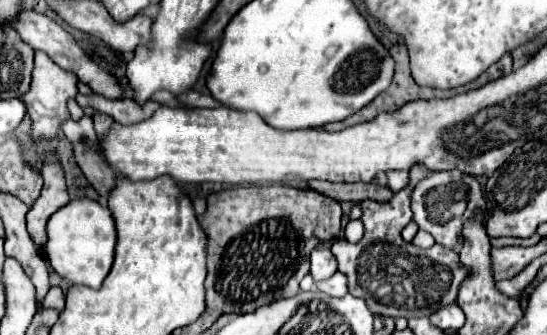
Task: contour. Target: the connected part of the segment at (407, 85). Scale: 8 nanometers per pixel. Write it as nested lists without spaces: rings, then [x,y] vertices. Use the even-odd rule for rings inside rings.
[[[395,44],[391,46],[393,56],[395,56],[395,78],[391,82],[391,86],[377,96],[377,100],[373,100],[369,106],[361,108],[361,112],[355,112],[353,116],[341,120],[341,122],[331,122],[325,124],[323,130],[327,132],[337,132],[349,126],[355,126],[359,122],[369,122],[373,120],[377,114],[381,112],[395,112],[401,106],[405,106],[407,102],[413,100],[431,100],[431,98],[443,98],[443,90],[437,88],[427,88],[427,86],[419,86],[413,76],[411,76],[411,68],[409,68],[409,50],[405,44]]]

